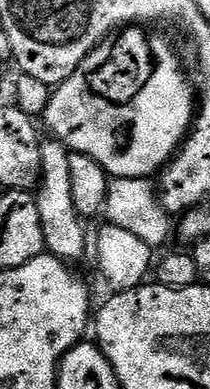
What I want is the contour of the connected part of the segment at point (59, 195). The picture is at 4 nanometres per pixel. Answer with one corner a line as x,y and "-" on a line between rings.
47,138
40,143
42,176
37,185
37,210
41,214
41,230
46,251
59,260
76,262
89,248
87,232
83,229
77,206
73,206
73,189
69,158
71,152
59,140

